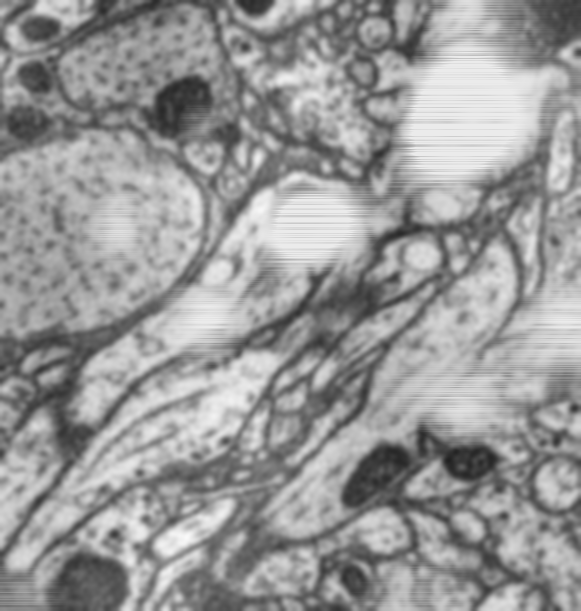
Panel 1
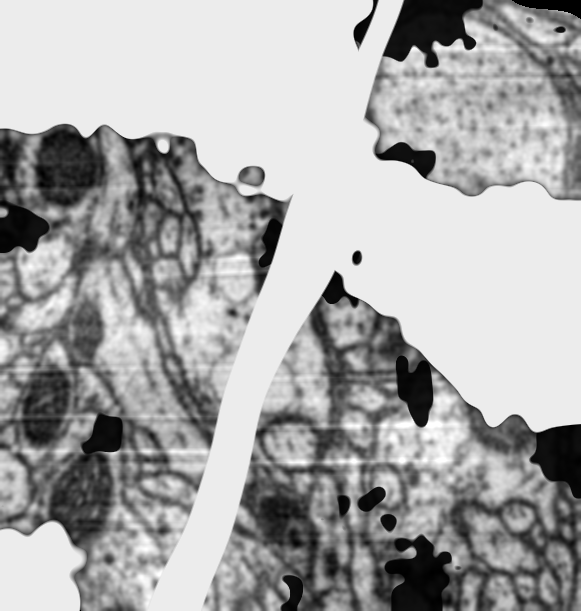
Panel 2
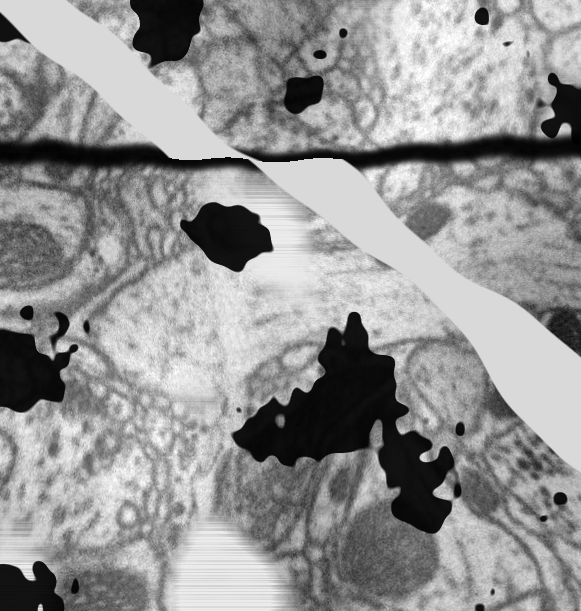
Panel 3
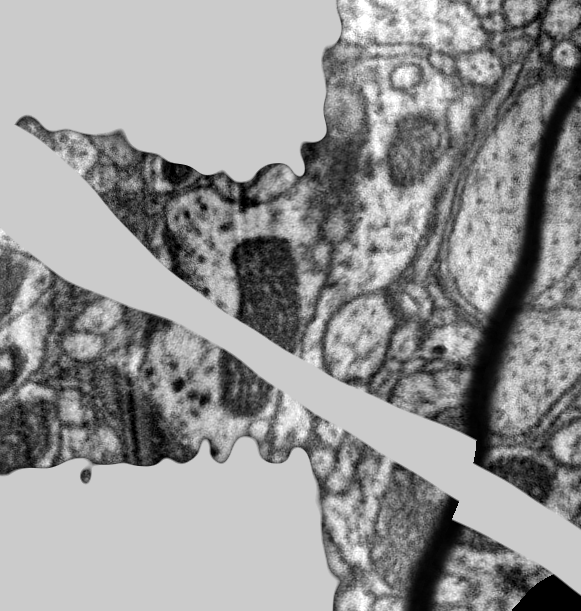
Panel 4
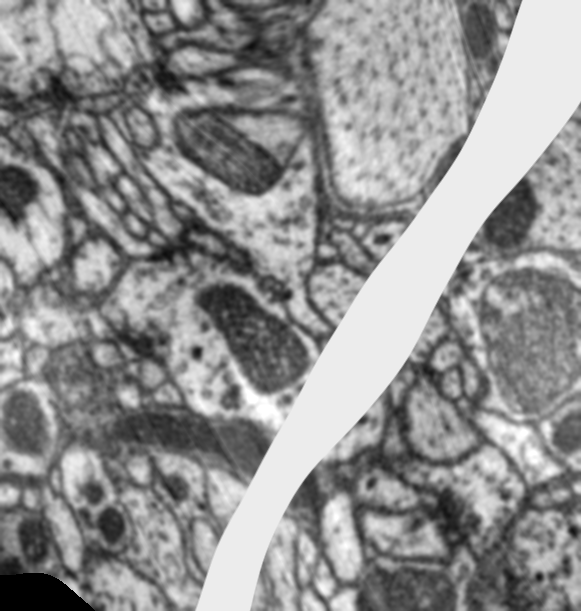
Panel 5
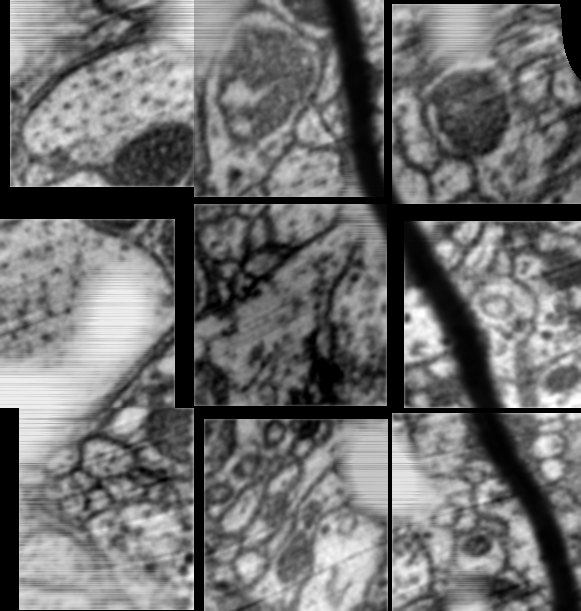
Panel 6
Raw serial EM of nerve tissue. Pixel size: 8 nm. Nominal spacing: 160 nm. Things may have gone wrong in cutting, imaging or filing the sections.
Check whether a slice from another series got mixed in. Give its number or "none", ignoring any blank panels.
3

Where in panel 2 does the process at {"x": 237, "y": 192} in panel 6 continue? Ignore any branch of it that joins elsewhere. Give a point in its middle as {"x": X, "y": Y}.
{"x": 478, "y": 426}

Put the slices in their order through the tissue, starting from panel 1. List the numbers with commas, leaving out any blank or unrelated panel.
1, 2, 4, 5, 6

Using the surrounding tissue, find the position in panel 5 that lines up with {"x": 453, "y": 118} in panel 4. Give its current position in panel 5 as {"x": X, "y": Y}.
{"x": 245, "y": 119}

